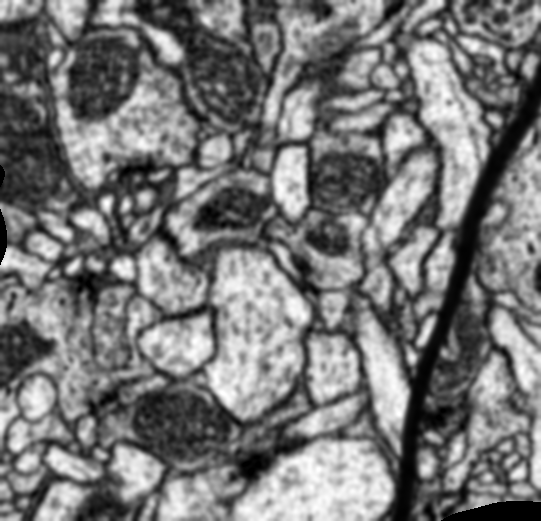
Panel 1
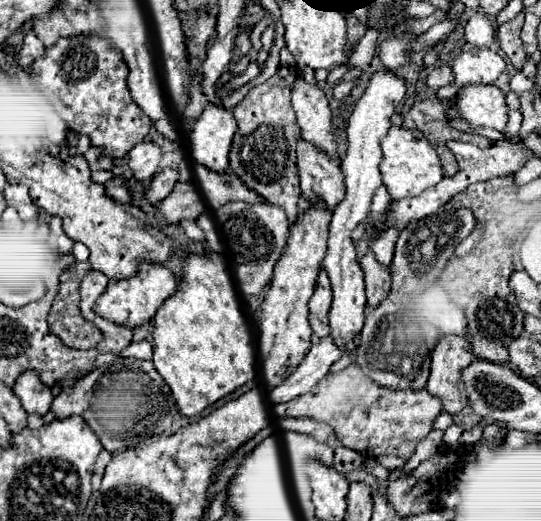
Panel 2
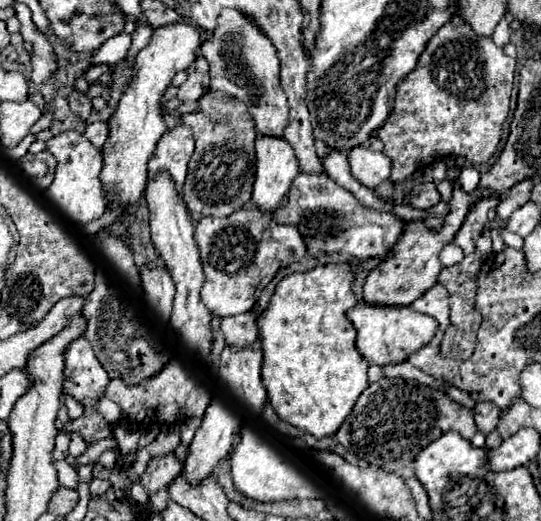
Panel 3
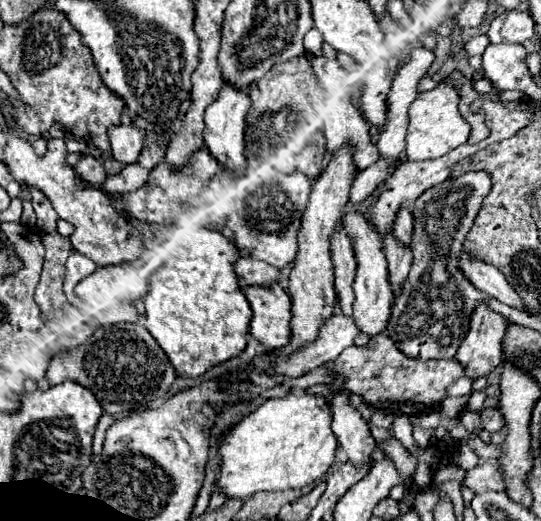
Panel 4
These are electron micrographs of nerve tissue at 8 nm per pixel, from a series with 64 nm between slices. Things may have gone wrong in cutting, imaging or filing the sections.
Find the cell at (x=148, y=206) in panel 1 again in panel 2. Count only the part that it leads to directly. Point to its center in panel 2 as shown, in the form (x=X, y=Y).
(x=117, y=190)

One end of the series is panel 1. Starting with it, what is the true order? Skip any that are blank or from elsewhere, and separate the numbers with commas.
1, 3, 4, 2

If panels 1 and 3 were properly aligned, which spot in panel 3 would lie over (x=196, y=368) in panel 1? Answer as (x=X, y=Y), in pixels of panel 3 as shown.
(x=377, y=367)

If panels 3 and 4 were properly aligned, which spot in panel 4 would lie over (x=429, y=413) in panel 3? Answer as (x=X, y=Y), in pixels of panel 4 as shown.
(x=87, y=363)

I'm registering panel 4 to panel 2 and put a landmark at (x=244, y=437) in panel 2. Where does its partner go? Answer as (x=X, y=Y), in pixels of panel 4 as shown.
(x=242, y=407)

